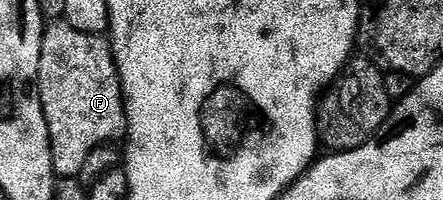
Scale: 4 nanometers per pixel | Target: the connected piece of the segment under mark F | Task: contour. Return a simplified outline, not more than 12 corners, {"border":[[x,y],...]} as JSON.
{"border":[[44,30],[36,86],[57,178],[127,134],[107,36]]}

